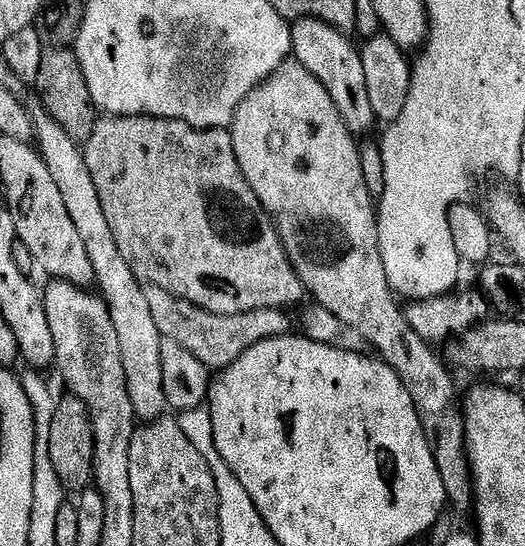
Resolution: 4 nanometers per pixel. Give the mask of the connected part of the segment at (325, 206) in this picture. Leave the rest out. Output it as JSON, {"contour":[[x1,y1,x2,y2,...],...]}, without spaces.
{"contour":[[286,61,270,79,260,83,246,97,243,105,239,105,231,134,239,169,277,226,287,257,311,299,313,295,312,302,335,313,335,317,351,325,351,329,363,333,381,362,395,369,411,395,419,425,423,427,423,437,427,439,427,445,431,445,431,457,435,457,439,477,443,477,448,506,461,515,468,511,470,514,475,507,473,470,469,467,469,450,465,447,465,416,459,406,459,395,457,399,457,387,449,376,450,368,437,360,433,352,436,350,424,343,406,322,405,311,397,304,398,296,387,281,387,269,383,269,379,249,375,197,367,189,367,181,363,181,361,147,353,132,347,129,343,117,339,117,331,93,327,93,327,89,323,89,320,81,307,73,303,65]]}

